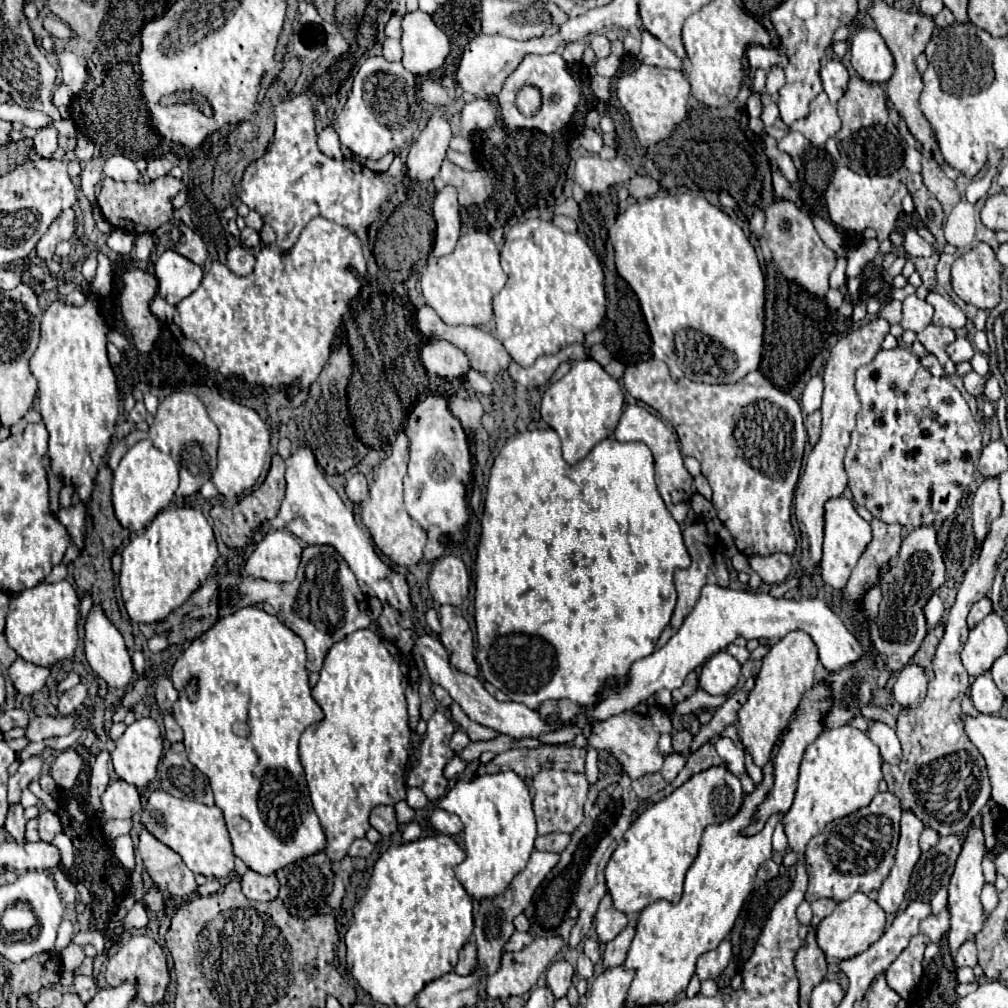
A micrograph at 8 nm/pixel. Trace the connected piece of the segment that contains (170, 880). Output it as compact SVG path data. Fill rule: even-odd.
M146 829L140 833L138 853L154 885L170 893L170 897L186 897L196 891L198 885L194 881L194 873L186 867L182 857L152 837Z

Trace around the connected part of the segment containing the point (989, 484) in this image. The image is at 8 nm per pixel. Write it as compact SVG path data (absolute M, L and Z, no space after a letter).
M984 479L972 497L972 519L976 545L980 547L988 535L988 527L1002 515L1002 499L998 491L998 479Z

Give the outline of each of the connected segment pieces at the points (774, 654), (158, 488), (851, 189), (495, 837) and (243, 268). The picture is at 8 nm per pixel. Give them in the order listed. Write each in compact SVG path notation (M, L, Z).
M790 631L784 639L778 639L766 657L762 659L760 673L756 677L754 689L750 691L744 707L740 707L740 739L744 747L754 757L758 767L764 767L770 761L772 747L778 739L778 733L788 725L788 719L798 709L800 699L806 691L814 687L814 669L818 665L818 651L812 639L804 631Z
M150 439L138 441L126 451L112 481L112 503L118 521L132 533L142 531L164 507L172 503L178 489L178 467L174 459L152 445Z
M838 167L834 171L834 177L824 193L828 215L834 225L846 229L846 231L856 231L862 233L866 227L872 227L878 233L878 241L888 239L888 235L896 227L896 219L902 211L902 197L908 193L906 185L900 183L900 179L888 175L888 177L864 177L854 173L848 167Z
M514 771L482 775L476 779L456 781L446 797L438 803L440 809L456 813L464 823L462 847L466 853L464 863L456 867L456 877L472 899L494 899L504 893L518 875L534 849L536 819L532 811L532 797L528 783Z
M234 247L228 251L228 267L236 275L250 275L254 269L254 255L244 247Z

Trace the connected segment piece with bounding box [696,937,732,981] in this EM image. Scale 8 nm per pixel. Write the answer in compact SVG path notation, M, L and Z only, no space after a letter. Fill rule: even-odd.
M726 937L716 949L700 955L698 965L696 965L696 975L700 977L700 981L718 979L718 975L726 969L730 959L732 959L732 943Z

